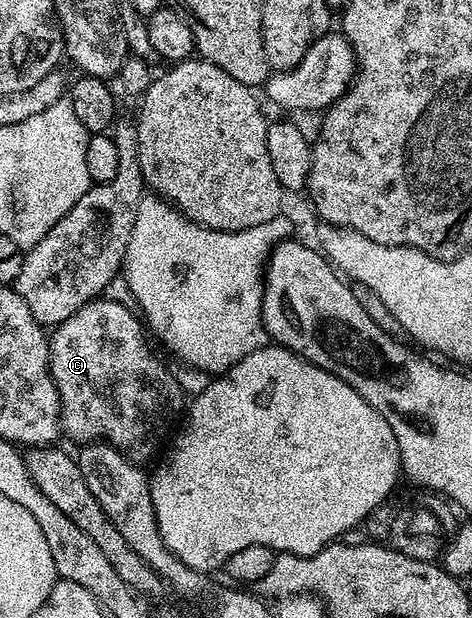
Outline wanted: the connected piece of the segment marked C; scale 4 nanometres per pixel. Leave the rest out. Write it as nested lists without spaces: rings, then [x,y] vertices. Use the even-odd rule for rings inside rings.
[[[100,296],[94,302],[86,302],[81,309],[73,312],[73,316],[69,316],[69,320],[65,320],[50,331],[47,347],[49,348],[51,378],[59,393],[59,424],[66,437],[68,434],[73,441],[79,442],[78,444],[97,441],[108,442],[113,449],[120,450],[127,459],[136,464],[144,464],[143,462],[149,461],[154,456],[155,449],[162,444],[163,437],[166,436],[167,429],[171,426],[171,401],[175,398],[175,378],[167,371],[166,364],[151,351],[146,337],[148,338],[148,335],[145,333],[144,325],[137,317],[136,311],[130,305],[115,302],[106,296]]]

